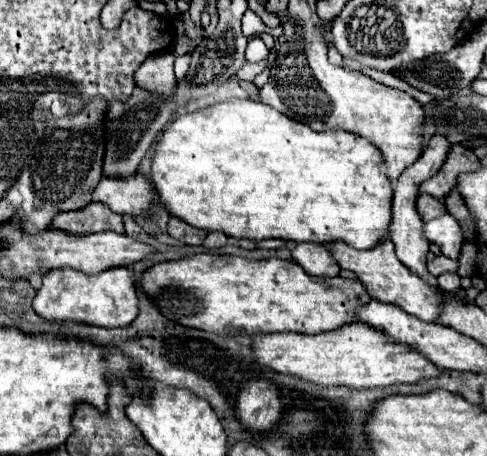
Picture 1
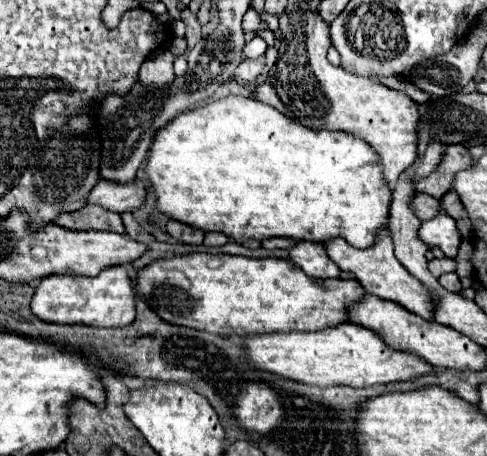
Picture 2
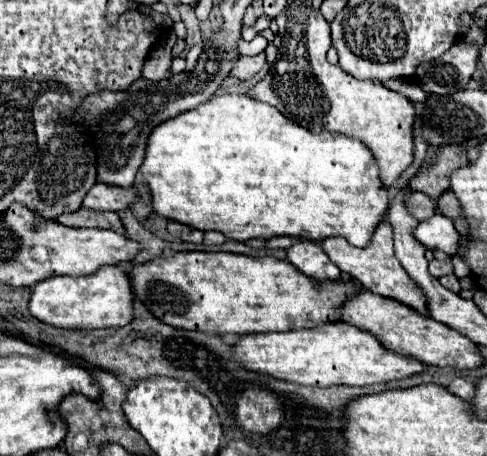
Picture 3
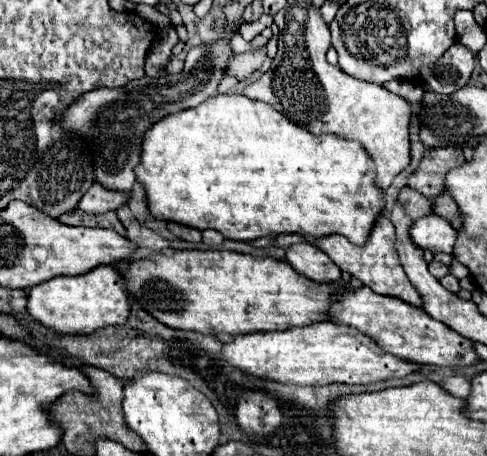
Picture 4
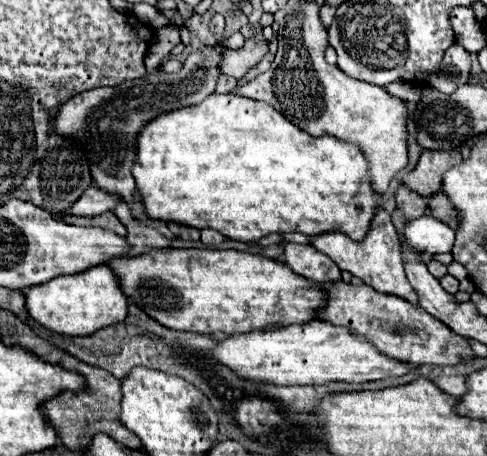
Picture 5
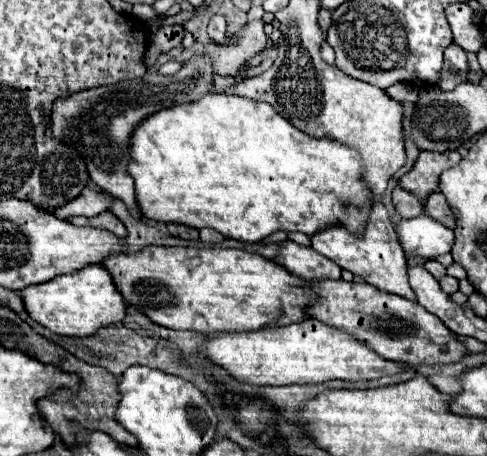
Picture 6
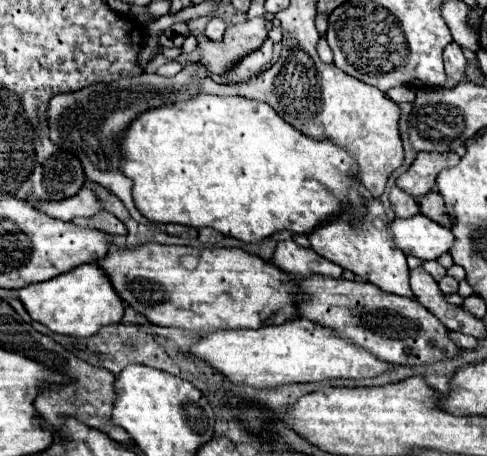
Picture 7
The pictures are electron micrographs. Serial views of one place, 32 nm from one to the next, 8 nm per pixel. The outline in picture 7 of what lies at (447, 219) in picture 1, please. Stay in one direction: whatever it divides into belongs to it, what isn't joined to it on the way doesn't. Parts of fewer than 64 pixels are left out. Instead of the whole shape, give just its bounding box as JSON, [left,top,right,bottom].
[392,214,454,260]

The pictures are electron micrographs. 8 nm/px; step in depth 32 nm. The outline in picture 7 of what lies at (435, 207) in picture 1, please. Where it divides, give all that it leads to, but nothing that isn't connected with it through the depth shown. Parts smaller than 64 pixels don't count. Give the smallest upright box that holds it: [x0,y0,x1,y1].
[390,188,420,218]

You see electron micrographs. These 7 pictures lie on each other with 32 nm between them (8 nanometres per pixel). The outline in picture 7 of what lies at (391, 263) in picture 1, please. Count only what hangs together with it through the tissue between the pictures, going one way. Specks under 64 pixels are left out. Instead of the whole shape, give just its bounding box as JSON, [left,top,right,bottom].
[308,198,414,296]

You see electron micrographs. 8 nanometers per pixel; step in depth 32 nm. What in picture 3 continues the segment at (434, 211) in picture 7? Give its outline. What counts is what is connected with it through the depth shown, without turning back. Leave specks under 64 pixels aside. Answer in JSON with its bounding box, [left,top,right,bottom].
[438,190,468,236]

